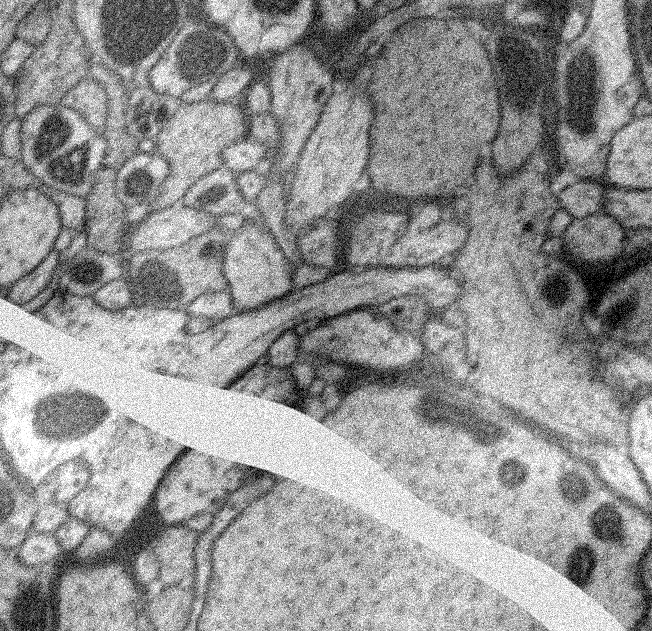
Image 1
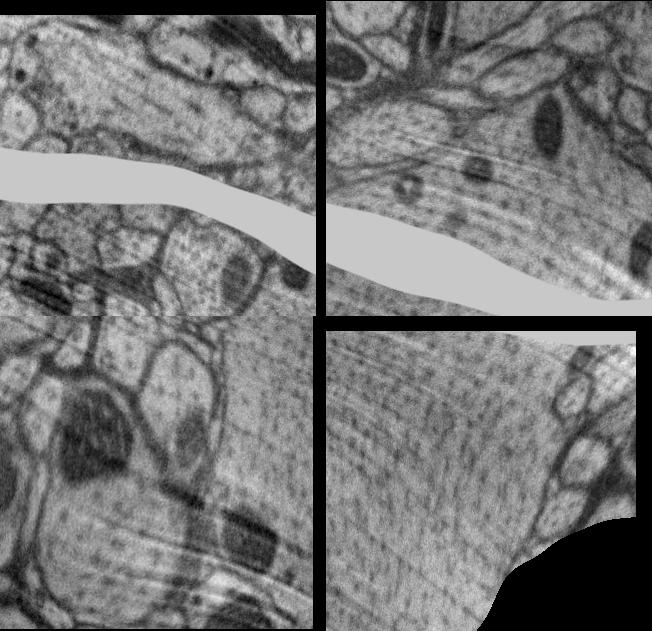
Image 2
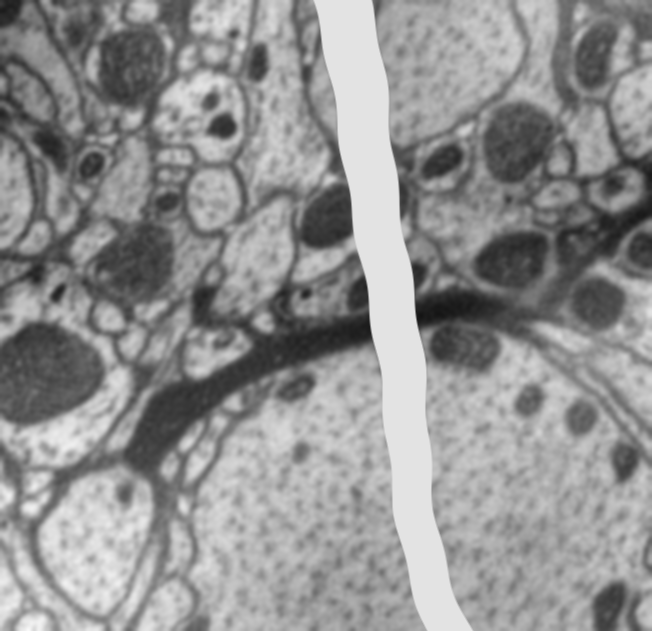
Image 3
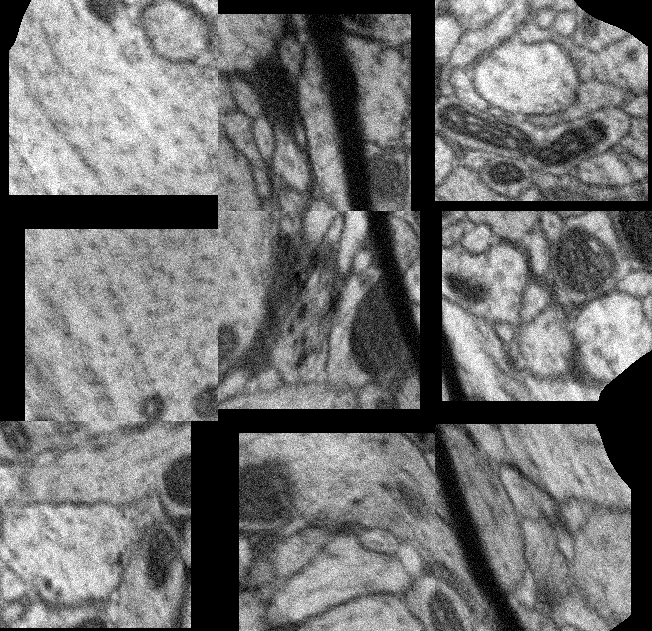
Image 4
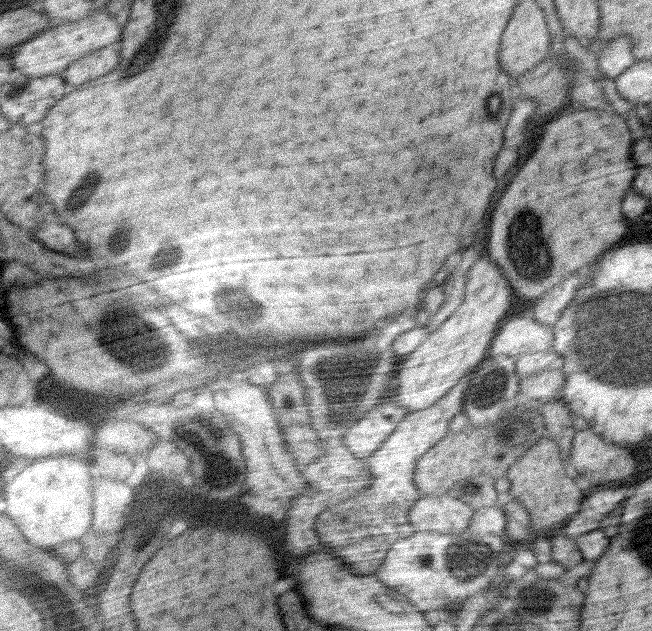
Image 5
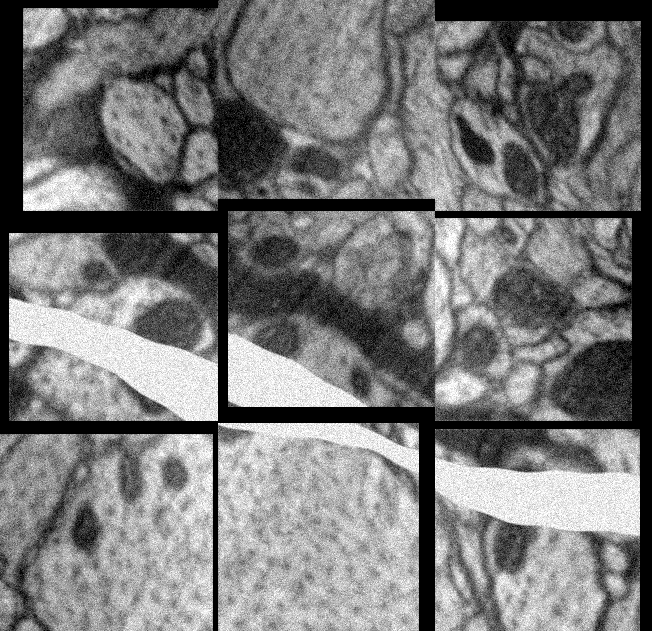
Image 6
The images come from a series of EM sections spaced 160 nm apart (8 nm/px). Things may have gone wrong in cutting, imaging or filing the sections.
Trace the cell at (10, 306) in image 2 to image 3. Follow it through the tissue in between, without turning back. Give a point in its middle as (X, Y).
(123, 195)

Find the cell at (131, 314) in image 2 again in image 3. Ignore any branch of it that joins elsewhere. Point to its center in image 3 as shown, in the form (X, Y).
(285, 151)

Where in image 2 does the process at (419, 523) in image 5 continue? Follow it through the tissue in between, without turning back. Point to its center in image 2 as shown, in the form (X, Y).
(21, 210)

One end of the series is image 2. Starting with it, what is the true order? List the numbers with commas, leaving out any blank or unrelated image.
2, 5, 6, 3, 4, 1

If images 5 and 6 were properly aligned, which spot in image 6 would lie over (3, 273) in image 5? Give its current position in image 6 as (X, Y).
(45, 378)

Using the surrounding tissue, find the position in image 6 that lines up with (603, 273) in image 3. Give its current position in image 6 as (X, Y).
(151, 309)

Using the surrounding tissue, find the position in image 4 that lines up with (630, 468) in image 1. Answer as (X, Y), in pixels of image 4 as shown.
(29, 489)

